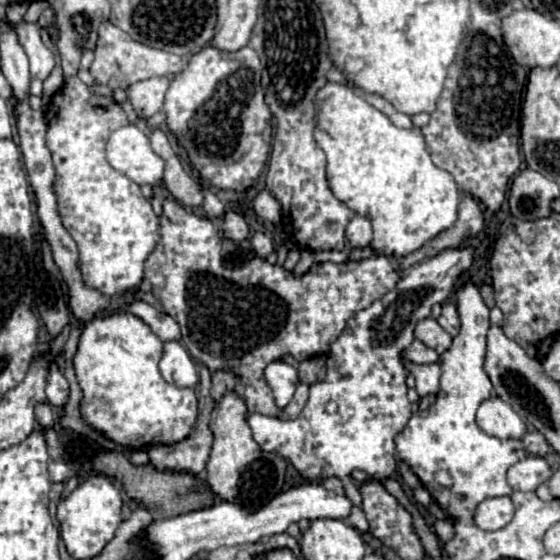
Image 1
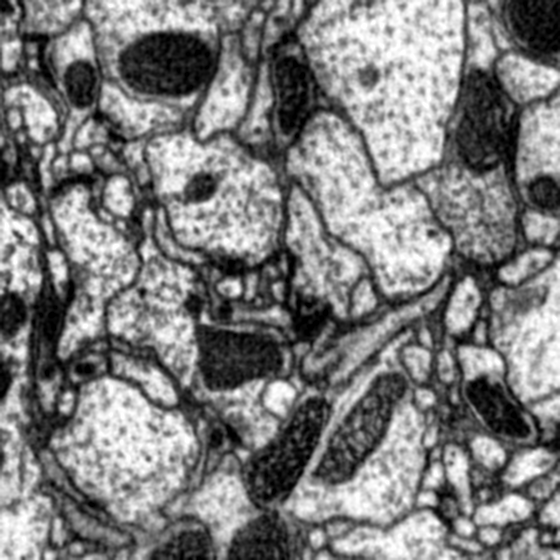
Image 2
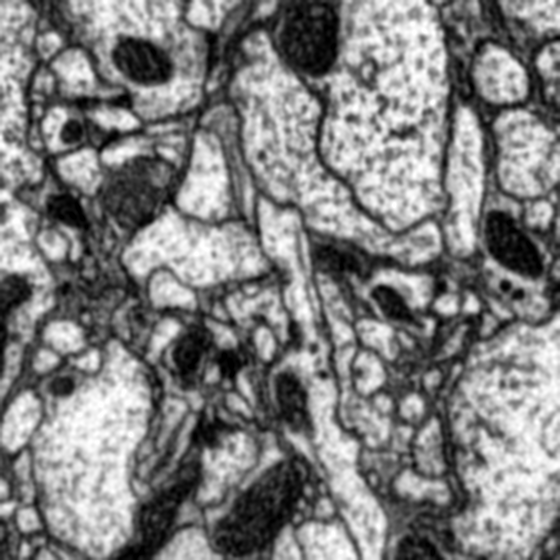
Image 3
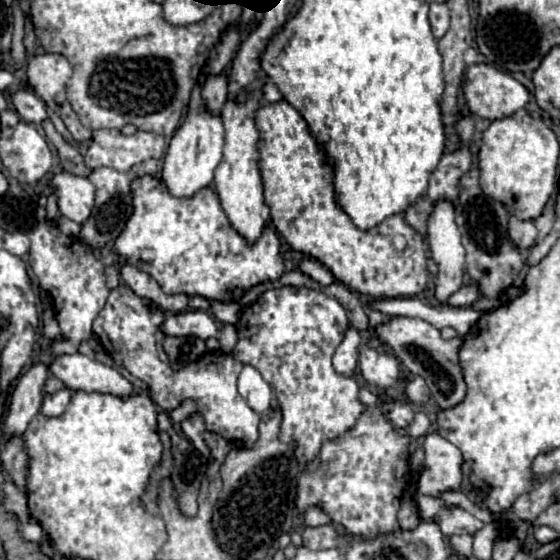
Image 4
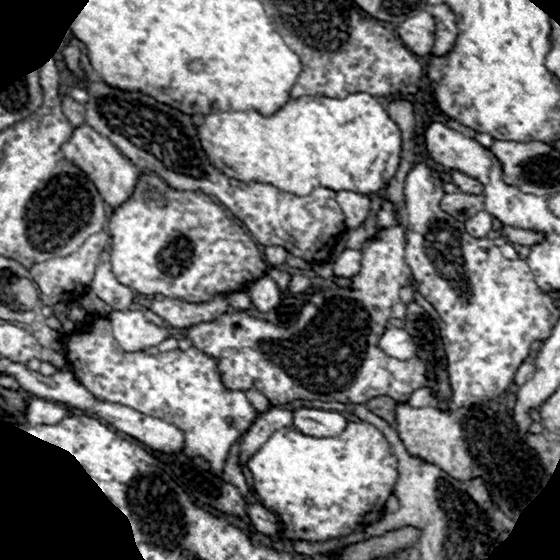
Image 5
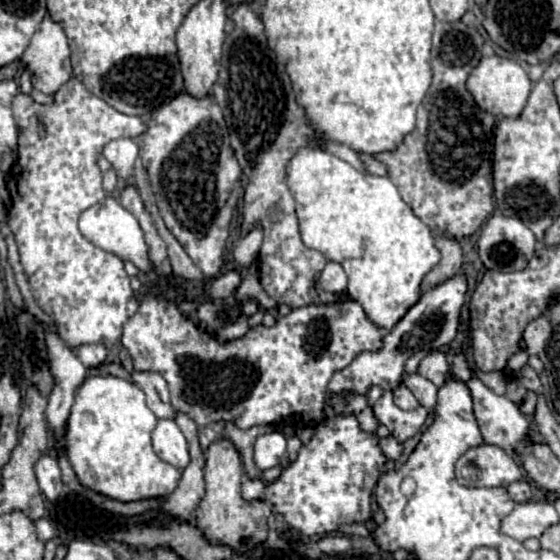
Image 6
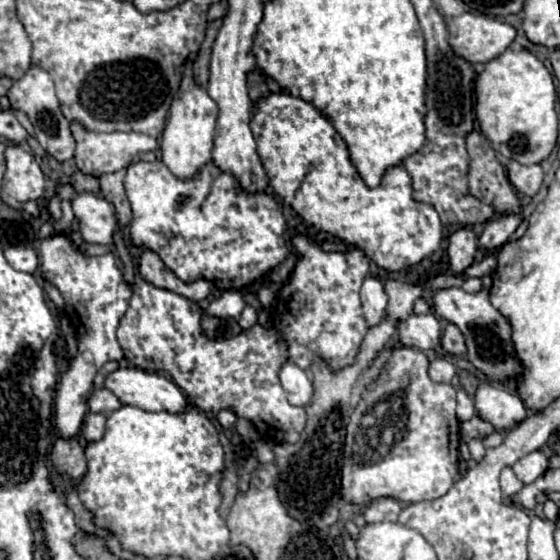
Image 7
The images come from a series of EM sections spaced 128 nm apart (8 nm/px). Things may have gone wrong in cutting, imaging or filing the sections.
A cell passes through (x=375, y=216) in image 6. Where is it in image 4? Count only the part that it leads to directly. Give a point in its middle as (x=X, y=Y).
(x=298, y=181)

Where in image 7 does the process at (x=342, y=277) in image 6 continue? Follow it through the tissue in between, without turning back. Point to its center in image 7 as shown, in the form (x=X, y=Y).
(x=373, y=296)

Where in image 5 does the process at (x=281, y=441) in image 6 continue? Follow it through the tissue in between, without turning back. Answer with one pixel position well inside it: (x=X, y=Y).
(x=396, y=342)

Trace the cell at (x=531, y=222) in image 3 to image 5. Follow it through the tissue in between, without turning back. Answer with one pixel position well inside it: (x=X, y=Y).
(x=419, y=33)

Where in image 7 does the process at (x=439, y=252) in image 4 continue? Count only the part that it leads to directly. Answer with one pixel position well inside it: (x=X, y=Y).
(x=462, y=251)

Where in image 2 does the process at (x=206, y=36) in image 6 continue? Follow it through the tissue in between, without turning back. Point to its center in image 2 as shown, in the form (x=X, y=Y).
(x=226, y=101)

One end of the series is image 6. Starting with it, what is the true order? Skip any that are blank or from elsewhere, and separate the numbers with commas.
6, 1, 5, 2, 7, 4, 3

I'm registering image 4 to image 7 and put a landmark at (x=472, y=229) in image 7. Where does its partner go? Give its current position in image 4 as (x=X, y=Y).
(x=458, y=280)

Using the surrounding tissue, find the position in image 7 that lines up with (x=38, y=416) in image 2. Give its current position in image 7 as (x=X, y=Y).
(x=67, y=459)

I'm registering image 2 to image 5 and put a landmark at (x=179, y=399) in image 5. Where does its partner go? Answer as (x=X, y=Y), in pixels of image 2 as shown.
(x=100, y=276)

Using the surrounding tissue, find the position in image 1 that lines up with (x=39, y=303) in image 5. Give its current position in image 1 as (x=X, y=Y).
(x=86, y=60)

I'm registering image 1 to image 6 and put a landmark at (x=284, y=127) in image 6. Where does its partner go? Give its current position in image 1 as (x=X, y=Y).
(x=317, y=69)

